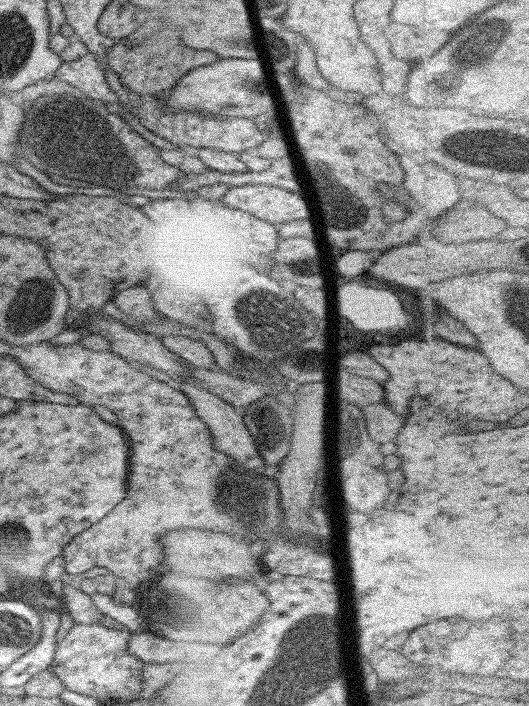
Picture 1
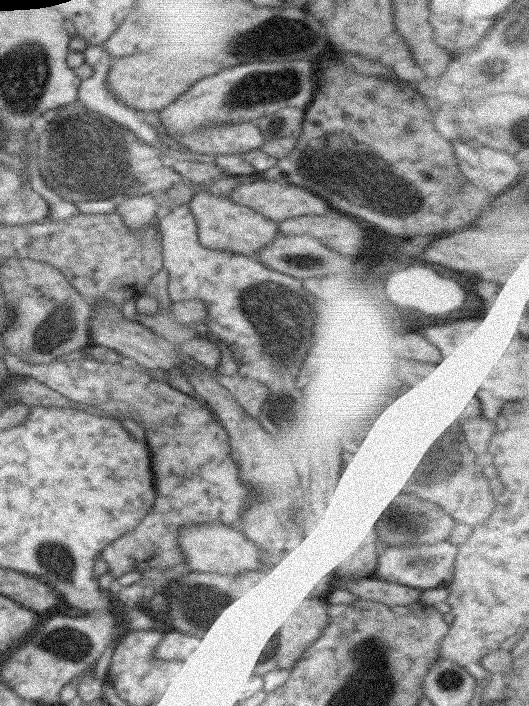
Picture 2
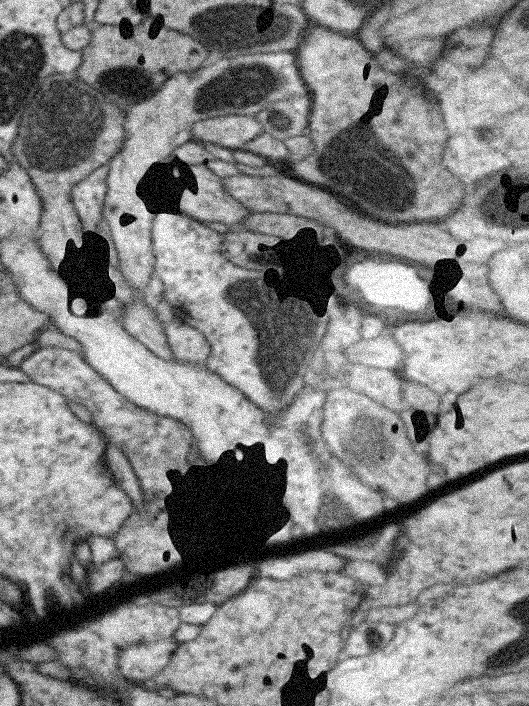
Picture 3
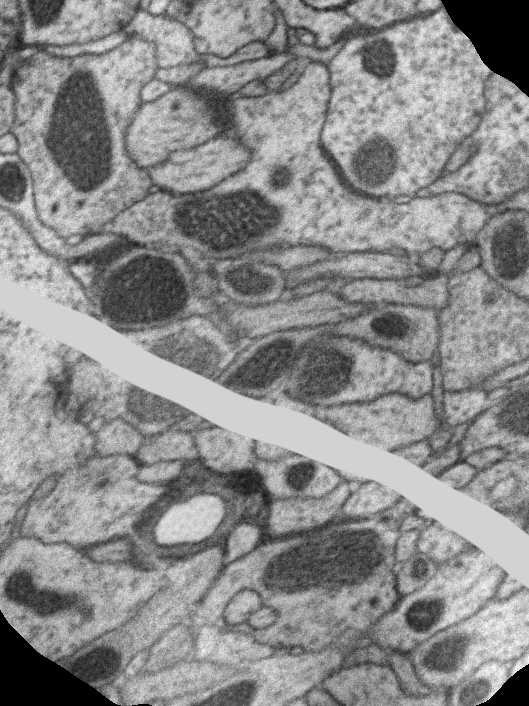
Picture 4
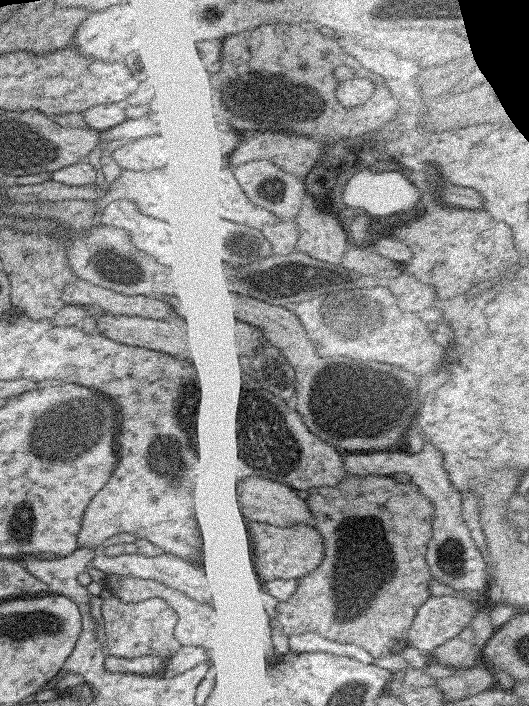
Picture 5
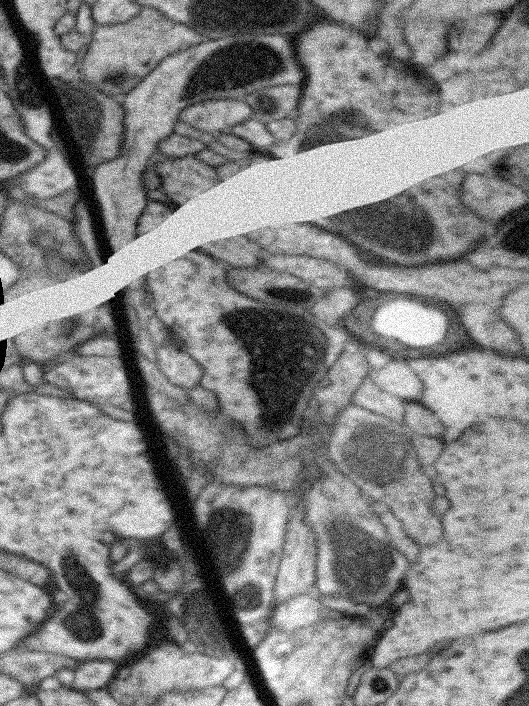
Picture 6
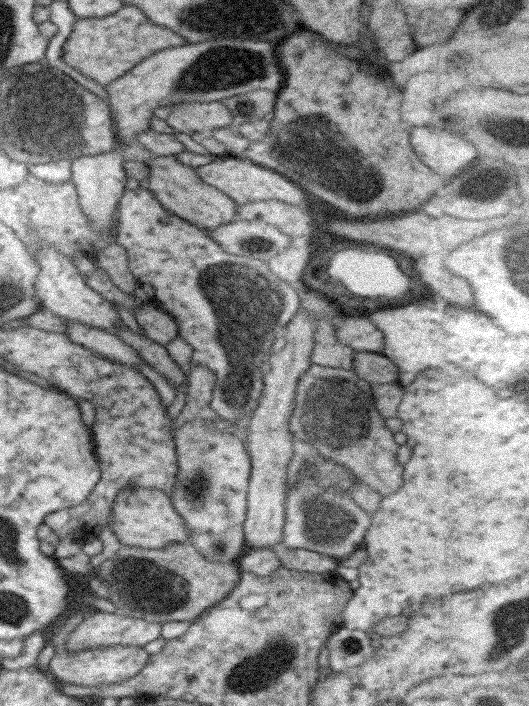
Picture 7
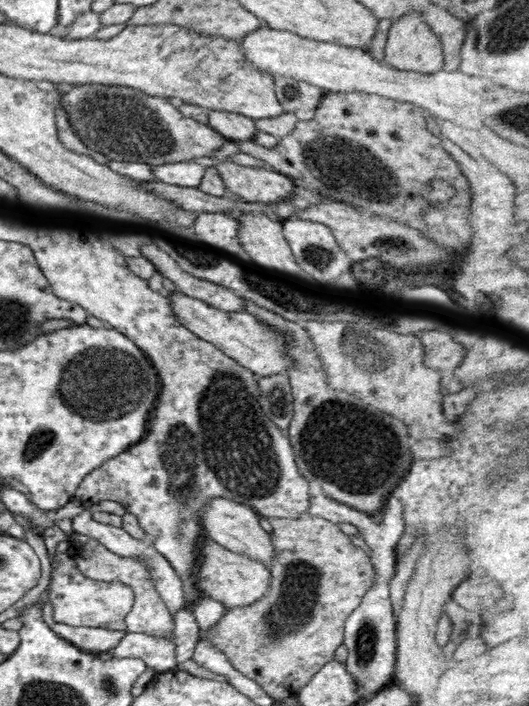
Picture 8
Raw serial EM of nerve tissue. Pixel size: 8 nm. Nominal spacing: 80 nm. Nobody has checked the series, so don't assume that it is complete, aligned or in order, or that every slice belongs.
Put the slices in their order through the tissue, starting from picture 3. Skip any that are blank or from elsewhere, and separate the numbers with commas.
3, 6, 7, 2, 1, 4, 5, 8

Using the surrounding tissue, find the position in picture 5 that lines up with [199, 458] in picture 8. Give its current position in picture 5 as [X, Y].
[188, 458]

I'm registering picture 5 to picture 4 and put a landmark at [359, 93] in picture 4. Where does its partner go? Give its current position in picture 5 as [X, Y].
[54, 504]

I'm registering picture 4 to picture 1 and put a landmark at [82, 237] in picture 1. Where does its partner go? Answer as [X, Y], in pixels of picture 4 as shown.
[512, 332]

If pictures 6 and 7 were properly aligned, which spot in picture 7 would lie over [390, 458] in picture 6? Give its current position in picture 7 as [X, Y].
[349, 416]

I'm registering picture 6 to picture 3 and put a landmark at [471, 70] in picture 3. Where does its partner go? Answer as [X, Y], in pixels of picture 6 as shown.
[476, 61]

